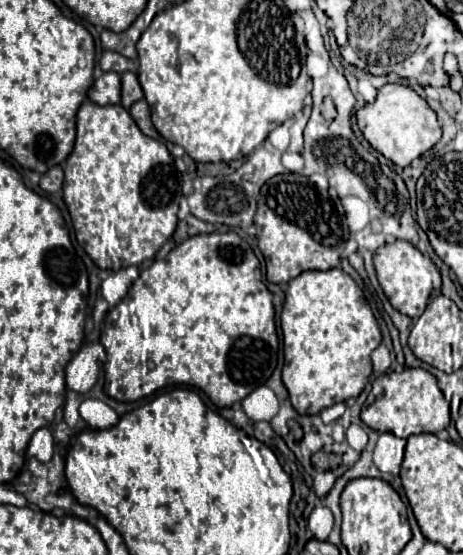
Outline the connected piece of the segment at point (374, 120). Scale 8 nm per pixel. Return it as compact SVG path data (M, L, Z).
M401 83L383 85L373 103L357 109L357 125L369 145L399 167L407 167L413 159L429 151L441 139L441 127L435 111L411 87Z

